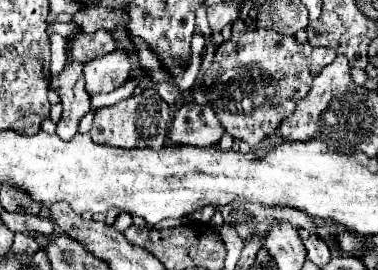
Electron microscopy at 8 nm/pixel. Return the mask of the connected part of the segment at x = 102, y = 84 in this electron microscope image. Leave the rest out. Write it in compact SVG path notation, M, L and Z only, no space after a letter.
M115 50L111 54L95 58L83 68L85 90L91 96L101 92L113 92L127 80L129 70L131 70L131 58L123 50Z

